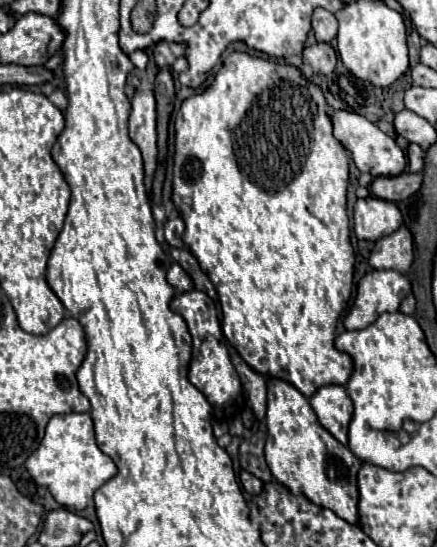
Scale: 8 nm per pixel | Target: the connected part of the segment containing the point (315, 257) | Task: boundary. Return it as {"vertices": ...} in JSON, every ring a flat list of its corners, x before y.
{"vertices":[[230,53,222,67,216,71,214,79,198,93,186,97,182,107,176,115,176,141,174,141,174,177,172,177,172,201,178,207,182,221,186,225,182,241,188,245,192,255,198,259,202,271,210,277,216,285,220,307,222,307,222,331,226,339,236,347,236,351,254,367,254,371,274,375,266,377,268,385,268,401,266,401,266,463,276,477,276,481,284,483,294,495,304,493,312,503,332,509,338,517,346,519,348,523,358,523,358,481,356,473,360,469,360,459,338,439,334,439,318,421,316,413,312,411,306,397,318,391,324,385,344,385,352,371,352,359,346,353,336,351,334,347,334,329,340,313,344,311,350,291,352,291,352,271,354,271,354,249,350,243,350,221,346,211,346,189,348,189,348,167,350,167,350,153,342,147,342,143,332,135,332,119,326,113,326,97,318,85,312,83,312,91,308,79,300,73,300,69,268,61,262,57,252,57,248,53]]}

